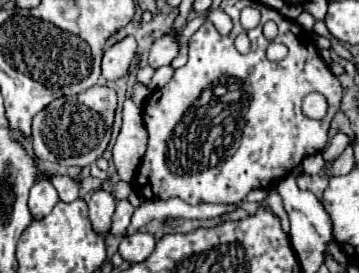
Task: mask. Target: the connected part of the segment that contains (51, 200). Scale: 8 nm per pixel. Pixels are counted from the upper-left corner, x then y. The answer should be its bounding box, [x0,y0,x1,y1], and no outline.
[29,181,59,219]

